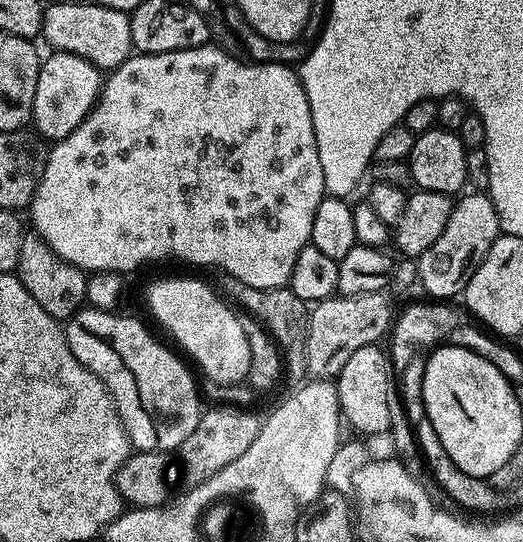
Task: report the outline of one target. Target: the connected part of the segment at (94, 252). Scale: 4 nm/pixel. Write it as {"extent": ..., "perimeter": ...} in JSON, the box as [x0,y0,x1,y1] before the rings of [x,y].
{"extent":[30,47,326,288],"perimeter":[[[212,47],[187,48],[186,50],[174,50],[166,54],[154,54],[153,56],[147,54],[133,54],[129,56],[126,62],[122,62],[107,73],[106,79],[103,81],[100,89],[100,98],[92,108],[92,113],[69,136],[55,141],[51,145],[44,173],[38,182],[38,190],[34,194],[30,205],[30,213],[32,212],[32,224],[36,227],[33,228],[35,235],[42,237],[50,246],[50,250],[54,250],[66,262],[84,269],[85,273],[88,274],[94,272],[129,274],[128,272],[134,271],[135,268],[142,267],[147,260],[164,260],[167,256],[173,256],[174,259],[185,260],[188,264],[213,264],[214,267],[221,268],[225,272],[223,274],[225,277],[242,282],[246,286],[254,286],[255,288],[288,287],[290,274],[294,274],[294,262],[298,262],[298,254],[312,239],[314,210],[318,210],[318,206],[324,201],[326,195],[324,191],[324,179],[322,178],[322,162],[318,158],[318,146],[314,138],[314,122],[310,114],[310,102],[306,98],[306,90],[300,85],[300,77],[295,67],[286,64],[257,64],[255,62],[243,64],[242,61],[235,60],[232,56],[227,56],[222,49]]]}

